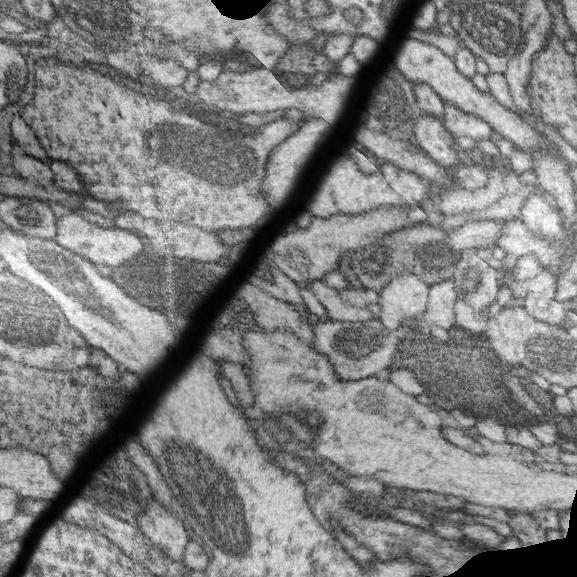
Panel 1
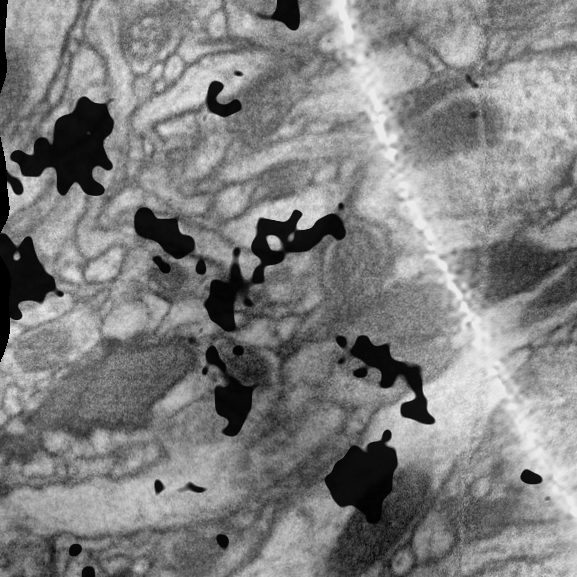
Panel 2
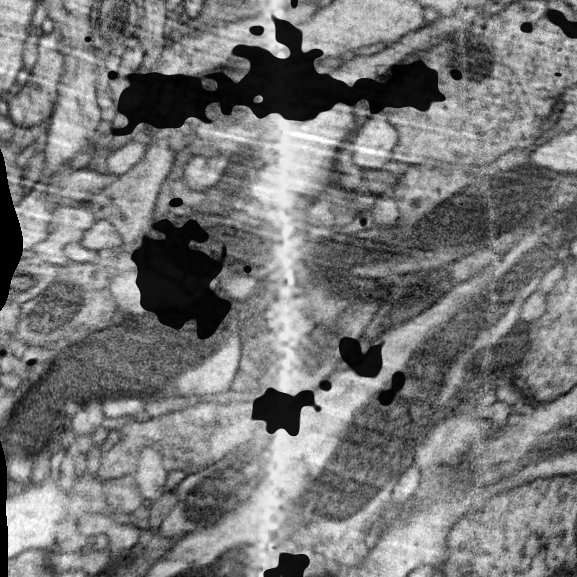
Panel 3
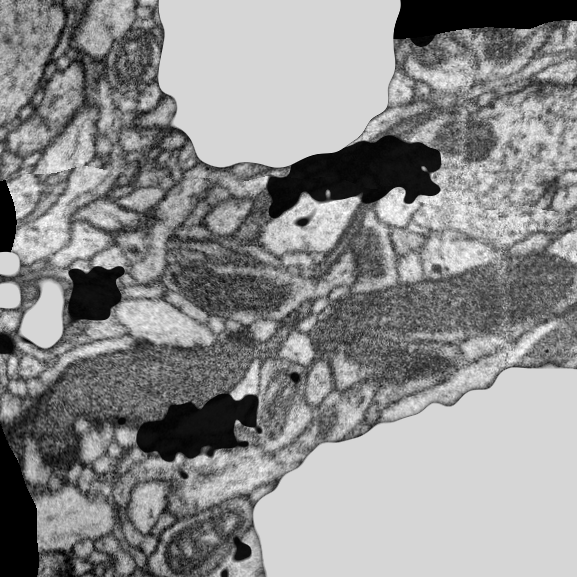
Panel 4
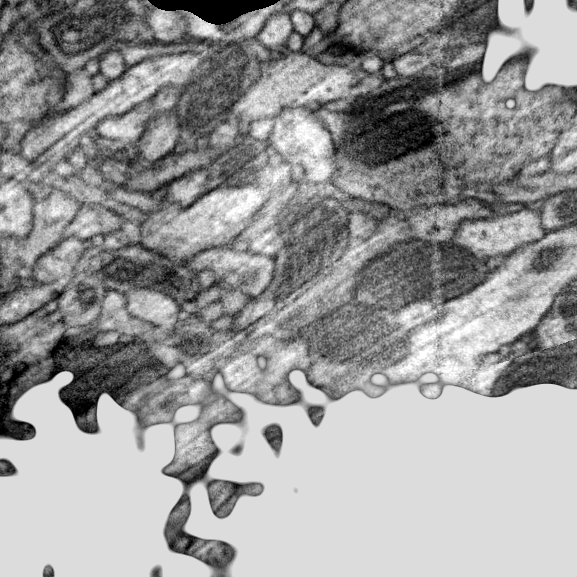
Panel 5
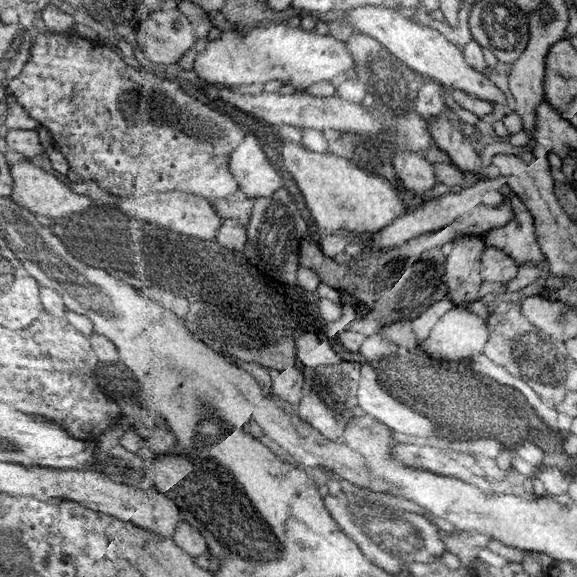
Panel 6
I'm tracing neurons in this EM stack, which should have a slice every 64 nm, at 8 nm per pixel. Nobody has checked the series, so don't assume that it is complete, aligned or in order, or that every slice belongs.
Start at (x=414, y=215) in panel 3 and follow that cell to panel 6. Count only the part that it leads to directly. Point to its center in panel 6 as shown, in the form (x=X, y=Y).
(x=190, y=216)

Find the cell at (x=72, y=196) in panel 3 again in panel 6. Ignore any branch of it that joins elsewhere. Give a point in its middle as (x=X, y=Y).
(x=437, y=214)

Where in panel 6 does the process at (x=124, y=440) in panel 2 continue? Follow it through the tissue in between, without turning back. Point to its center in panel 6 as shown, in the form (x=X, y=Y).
(x=487, y=465)

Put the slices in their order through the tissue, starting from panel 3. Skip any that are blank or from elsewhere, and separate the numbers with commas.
3, 4, 6, 2, 1, 5

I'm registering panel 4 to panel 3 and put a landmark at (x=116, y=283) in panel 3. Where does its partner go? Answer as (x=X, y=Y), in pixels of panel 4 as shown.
(x=130, y=308)

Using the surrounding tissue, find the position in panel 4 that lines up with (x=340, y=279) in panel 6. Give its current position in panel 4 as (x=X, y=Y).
(x=305, y=294)

